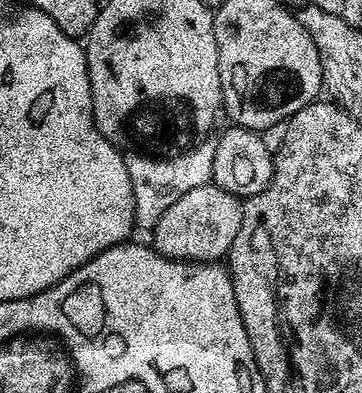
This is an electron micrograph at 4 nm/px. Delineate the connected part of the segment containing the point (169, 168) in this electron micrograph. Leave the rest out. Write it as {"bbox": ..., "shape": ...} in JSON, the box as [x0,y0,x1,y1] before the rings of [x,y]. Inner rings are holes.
{"bbox":[125,137,216,229],"shape":[[[205,137],[202,143],[194,145],[190,151],[182,155],[173,155],[170,159],[152,159],[149,155],[125,155],[127,177],[131,177],[131,193],[135,197],[134,224],[138,228],[151,229],[167,213],[170,205],[175,205],[183,193],[191,189],[199,189],[199,185],[207,185],[213,178],[215,165],[216,138]]]}

